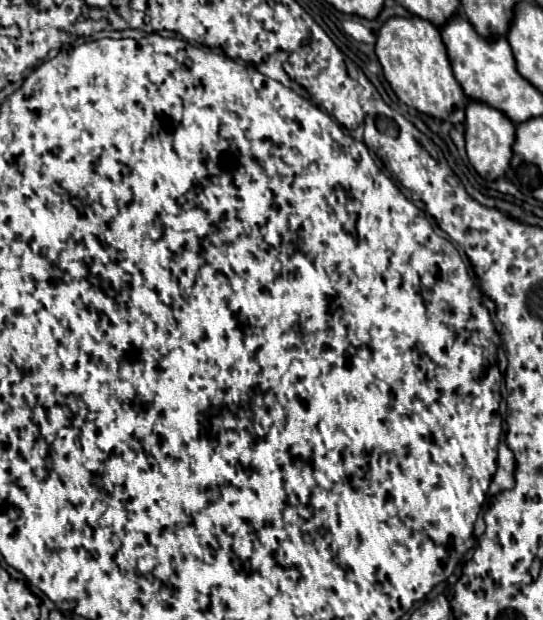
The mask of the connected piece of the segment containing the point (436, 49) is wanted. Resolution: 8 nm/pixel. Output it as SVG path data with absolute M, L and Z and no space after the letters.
M391 17L377 33L375 53L395 95L409 107L449 123L465 121L465 93L453 77L439 27L421 17Z

